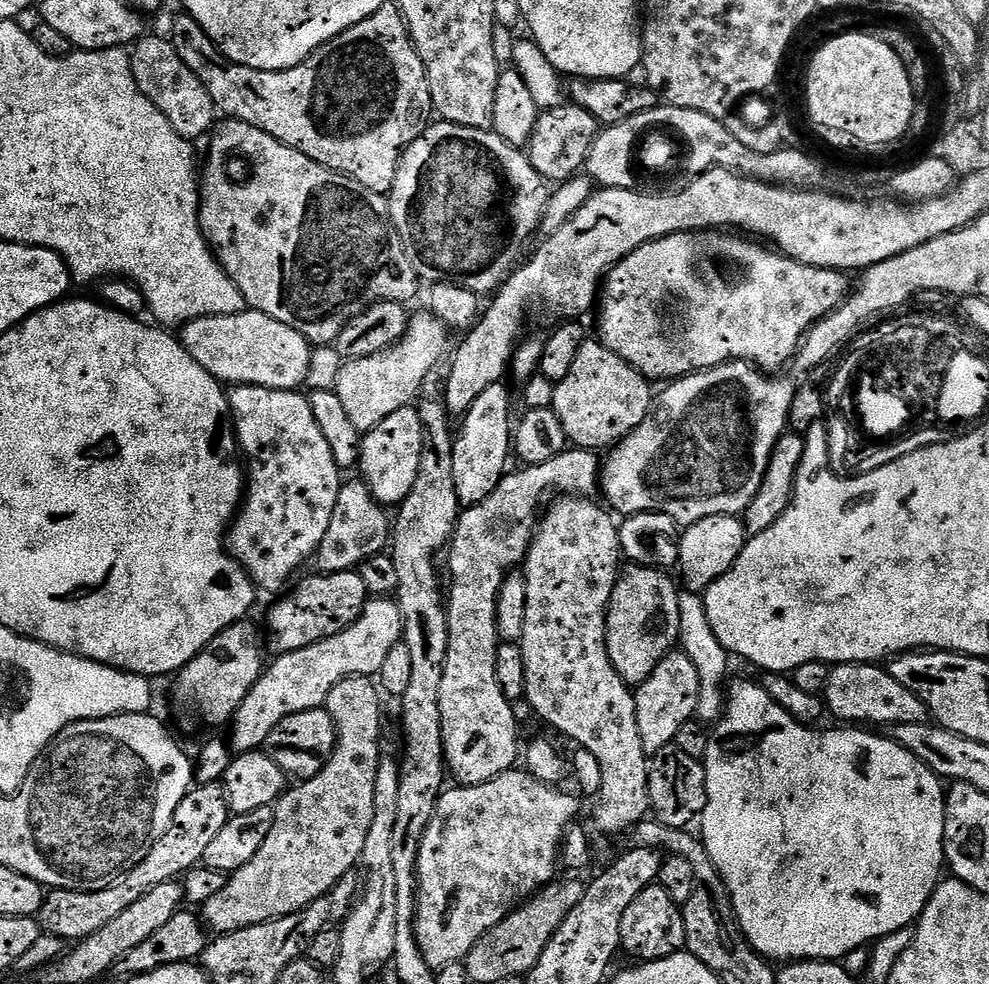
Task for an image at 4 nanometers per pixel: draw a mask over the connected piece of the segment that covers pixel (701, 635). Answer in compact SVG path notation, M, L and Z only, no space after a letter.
M687 590L681 591L678 618L680 619L679 647L690 658L690 662L694 662L694 670L698 670L698 686L700 689L698 690L698 706L696 707L695 719L705 726L712 726L723 716L726 707L726 683L724 684L724 679L728 676L730 653L724 649L722 642L718 642L714 630L710 630L710 618L706 618L706 606L704 605L703 595Z

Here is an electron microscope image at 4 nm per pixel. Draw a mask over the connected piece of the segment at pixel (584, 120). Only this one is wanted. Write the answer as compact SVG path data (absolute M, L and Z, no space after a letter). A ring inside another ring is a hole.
M565 102L556 108L545 108L541 111L534 126L534 134L526 146L528 161L545 181L570 180L585 167L588 152L601 128L602 125L594 118L594 114L577 104Z

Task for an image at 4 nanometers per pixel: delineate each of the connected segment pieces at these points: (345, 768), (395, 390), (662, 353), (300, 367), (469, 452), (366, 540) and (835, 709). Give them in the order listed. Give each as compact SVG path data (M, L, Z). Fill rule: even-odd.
M347 676L330 690L326 707L336 727L336 748L325 760L321 772L297 783L297 788L289 787L276 801L274 822L270 826L270 834L266 834L266 842L262 842L262 850L258 850L246 866L231 873L226 886L222 886L222 890L218 890L218 894L202 906L203 923L211 931L213 928L213 933L242 930L300 912L325 896L347 872L361 863L366 834L370 834L370 822L374 822L374 782L378 782L378 762L382 755L380 696L381 689L370 676Z
M423 311L409 319L408 329L398 343L378 354L370 354L370 358L346 360L339 365L341 368L334 390L338 398L342 398L342 407L350 417L350 422L354 422L362 434L378 426L382 418L390 418L394 410L409 407L421 395L419 392L424 379L435 370L436 363L448 348L449 329L431 311Z
M708 230L705 232L675 232L669 236L663 236L657 240L646 242L638 250L626 254L617 262L602 281L602 291L598 296L598 312L600 308L600 333L598 339L605 344L618 358L622 358L631 368L648 377L649 381L664 380L671 382L681 376L687 376L690 372L703 372L706 368L713 368L719 364L727 364L730 360L744 360L747 364L755 364L765 374L776 374L787 364L791 365L796 359L801 343L808 335L809 328L840 307L850 292L848 280L843 271L834 268L811 268L808 264L799 264L789 256L773 250L771 247L763 248L760 244L751 244L748 240L739 240L739 235L725 234L720 230ZM716 264L733 264L737 268L736 276L723 276Z
M245 310L229 316L203 316L183 325L179 329L178 339L194 362L202 365L214 379L228 386L253 384L274 390L296 390L312 368L314 348L309 344L308 337L298 334L294 326L286 326L261 312Z
M498 382L482 390L459 421L452 453L454 490L461 507L472 507L489 497L507 475L508 456L510 460L512 454L512 417L510 392L505 386Z
M355 478L349 482L341 483L338 502L334 502L334 515L330 517L330 526L326 530L326 538L322 538L322 546L318 546L314 557L321 573L350 572L359 569L361 564L371 556L381 555L390 544L390 516L387 516L385 505L379 504L372 496L372 491L363 479Z
M837 664L829 671L828 681L822 697L829 713L836 715L840 722L852 726L876 726L872 724L929 723L928 707L902 682L894 682L887 667L875 664Z

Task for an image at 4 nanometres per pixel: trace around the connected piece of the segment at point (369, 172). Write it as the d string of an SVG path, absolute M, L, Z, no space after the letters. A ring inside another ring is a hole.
M385 2L370 14L370 18L350 26L350 30L338 34L338 38L324 45L318 53L321 65L316 58L309 58L281 72L254 70L226 59L193 16L179 15L173 18L170 33L174 50L178 50L186 66L196 71L210 98L225 117L258 126L258 130L306 154L306 158L314 158L314 162L354 178L354 182L366 186L366 190L374 190L387 197L394 186L394 174L398 174L402 154L426 131L434 116L428 71L395 2Z

